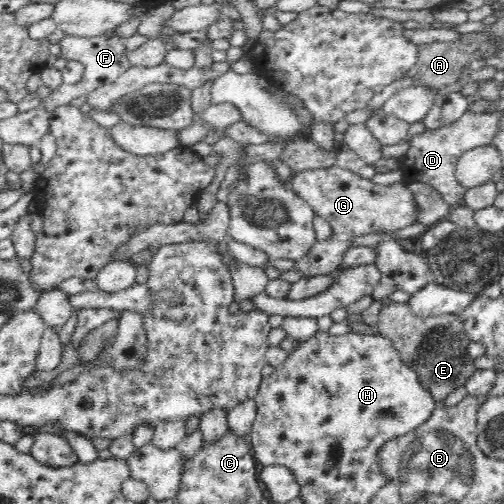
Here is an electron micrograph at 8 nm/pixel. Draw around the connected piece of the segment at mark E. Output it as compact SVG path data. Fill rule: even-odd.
M390 300L383 304L376 326L376 334L391 340L392 346L401 354L403 363L419 375L419 380L435 401L444 400L450 392L464 386L475 371L473 358L466 353L472 340L465 336L455 314L424 318L417 316L406 302Z

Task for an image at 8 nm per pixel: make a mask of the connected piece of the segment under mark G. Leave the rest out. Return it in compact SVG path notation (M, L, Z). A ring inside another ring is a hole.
M335 164L328 168L306 170L294 173L289 185L302 197L316 216L326 218L332 227L332 237L318 241L300 260L294 262L294 270L302 277L330 275L342 265L342 254L354 246L353 239L374 233L392 233L416 223L412 194L397 178L387 185L372 183L358 173L338 168Z

